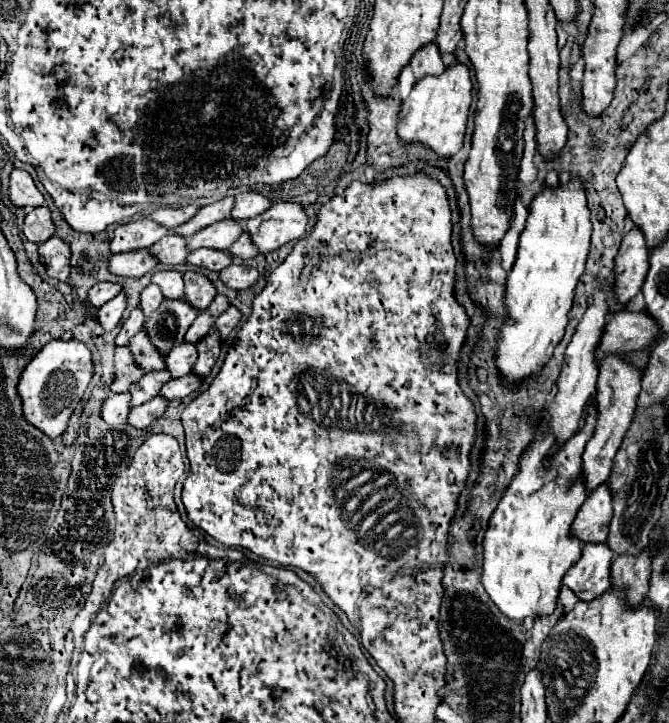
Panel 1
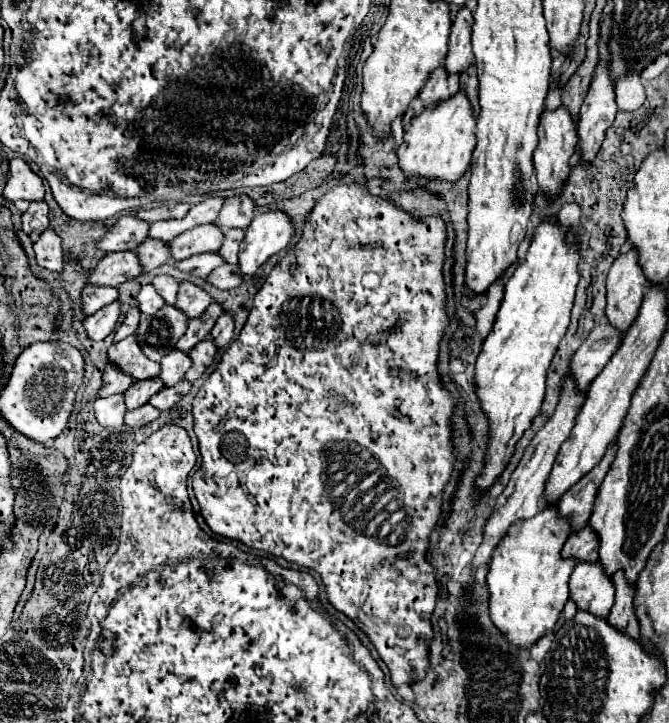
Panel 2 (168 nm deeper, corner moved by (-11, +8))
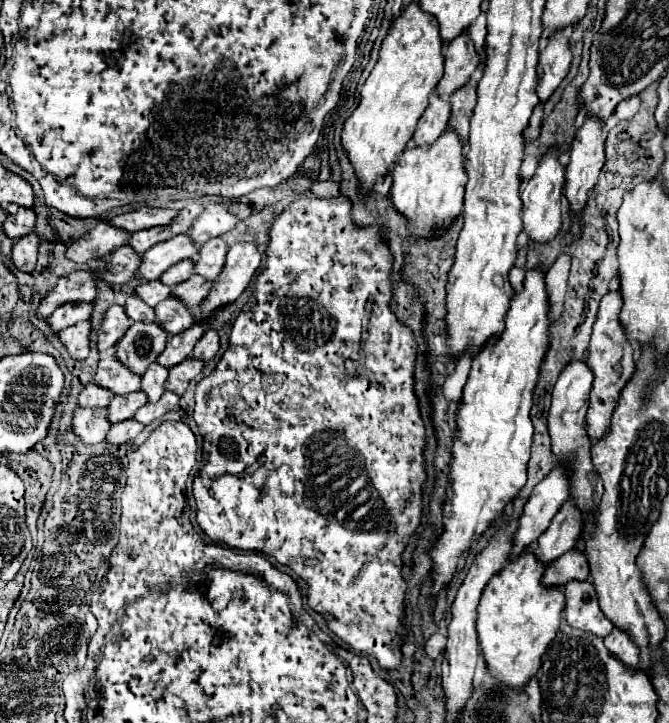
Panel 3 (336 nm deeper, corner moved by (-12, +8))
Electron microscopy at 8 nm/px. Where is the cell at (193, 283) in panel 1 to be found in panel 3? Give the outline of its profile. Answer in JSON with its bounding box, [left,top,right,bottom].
[155,297,193,335]

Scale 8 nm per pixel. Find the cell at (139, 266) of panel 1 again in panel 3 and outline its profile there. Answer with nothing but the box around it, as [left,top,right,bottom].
[35,271,97,319]

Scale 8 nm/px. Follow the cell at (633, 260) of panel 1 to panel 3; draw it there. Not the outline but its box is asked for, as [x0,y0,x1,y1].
[587,291,635,441]

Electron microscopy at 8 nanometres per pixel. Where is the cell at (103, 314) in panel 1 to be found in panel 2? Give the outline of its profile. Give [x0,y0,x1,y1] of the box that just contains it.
[84,301,122,341]

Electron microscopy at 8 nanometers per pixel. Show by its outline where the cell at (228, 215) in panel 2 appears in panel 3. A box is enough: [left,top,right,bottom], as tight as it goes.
[185,203,237,245]

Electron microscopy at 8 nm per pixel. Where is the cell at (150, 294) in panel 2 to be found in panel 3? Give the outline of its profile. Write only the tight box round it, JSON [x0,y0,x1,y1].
[123,295,155,323]

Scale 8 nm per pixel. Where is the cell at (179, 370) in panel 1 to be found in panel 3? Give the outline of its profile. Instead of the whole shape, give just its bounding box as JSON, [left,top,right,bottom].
[141,363,169,403]

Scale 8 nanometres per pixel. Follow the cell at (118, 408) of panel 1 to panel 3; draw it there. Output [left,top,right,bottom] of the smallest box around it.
[71,409,111,445]

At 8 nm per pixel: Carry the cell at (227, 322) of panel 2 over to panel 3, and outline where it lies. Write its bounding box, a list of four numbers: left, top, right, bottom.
[191,329,219,363]

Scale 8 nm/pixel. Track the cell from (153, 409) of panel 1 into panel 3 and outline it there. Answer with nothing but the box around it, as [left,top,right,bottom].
[105,419,145,445]

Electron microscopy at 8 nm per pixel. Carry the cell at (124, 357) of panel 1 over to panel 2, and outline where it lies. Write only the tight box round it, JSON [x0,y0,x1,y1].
[100,365,134,397]

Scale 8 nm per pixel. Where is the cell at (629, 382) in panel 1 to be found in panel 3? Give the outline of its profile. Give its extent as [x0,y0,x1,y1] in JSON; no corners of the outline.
[533,501,581,565]

